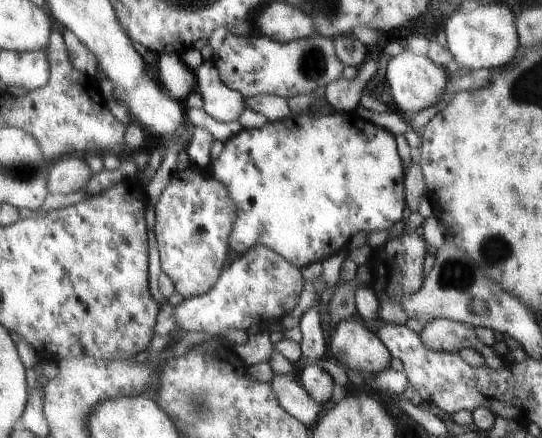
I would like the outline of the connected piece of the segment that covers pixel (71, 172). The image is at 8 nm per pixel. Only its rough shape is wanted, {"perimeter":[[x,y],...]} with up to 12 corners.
{"perimeter":[[85,158],[55,163],[51,194],[86,191],[92,177]]}

